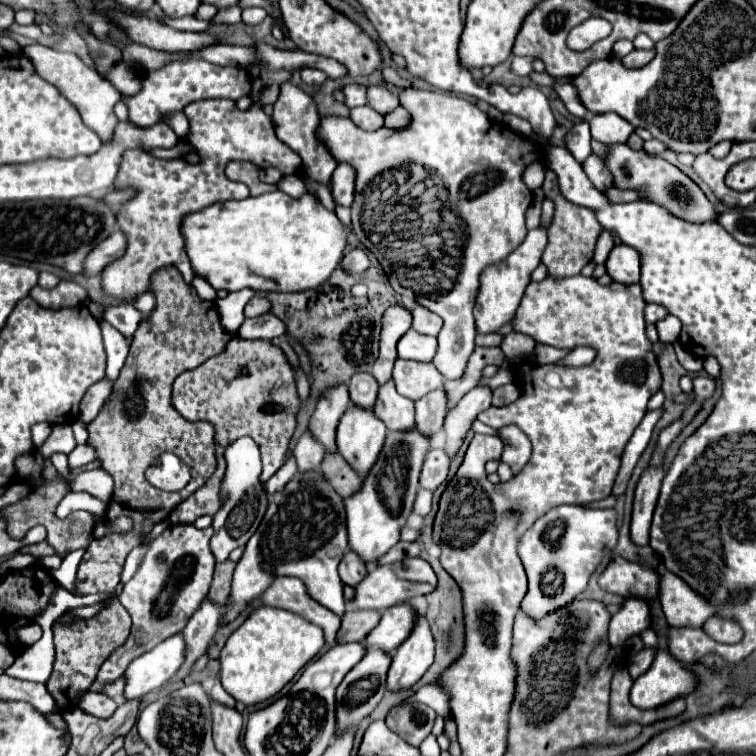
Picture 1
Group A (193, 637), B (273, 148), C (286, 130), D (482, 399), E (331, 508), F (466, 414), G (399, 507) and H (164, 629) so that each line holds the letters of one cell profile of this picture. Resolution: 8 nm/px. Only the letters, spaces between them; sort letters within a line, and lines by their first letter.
A
B
C
D F
E
G
H

